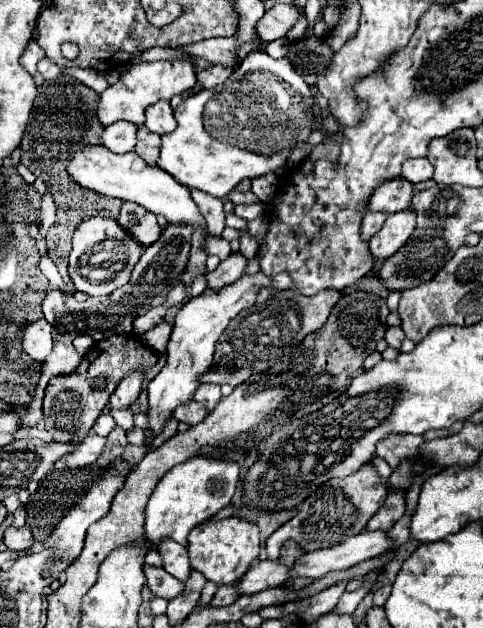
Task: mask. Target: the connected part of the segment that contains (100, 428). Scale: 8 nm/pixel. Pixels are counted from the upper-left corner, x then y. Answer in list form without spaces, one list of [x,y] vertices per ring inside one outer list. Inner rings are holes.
[[[108,409],[98,417],[98,421],[94,423],[94,427],[92,427],[92,431],[96,433],[96,435],[100,435],[100,437],[106,437],[112,429],[114,429],[114,419],[110,417],[110,413],[108,413]]]

